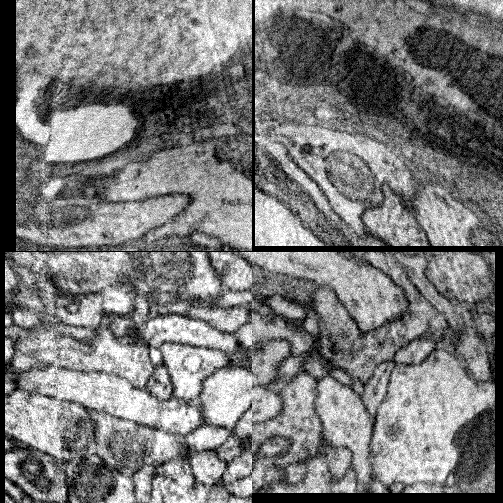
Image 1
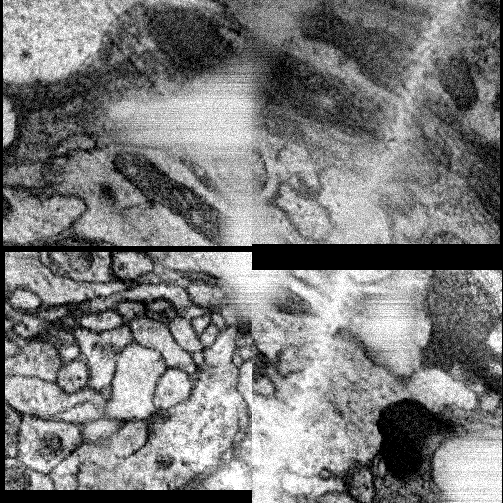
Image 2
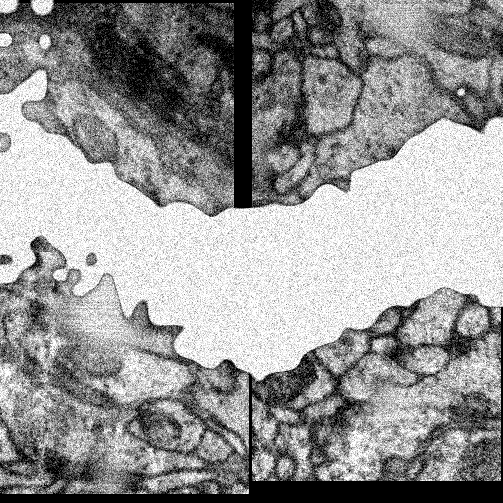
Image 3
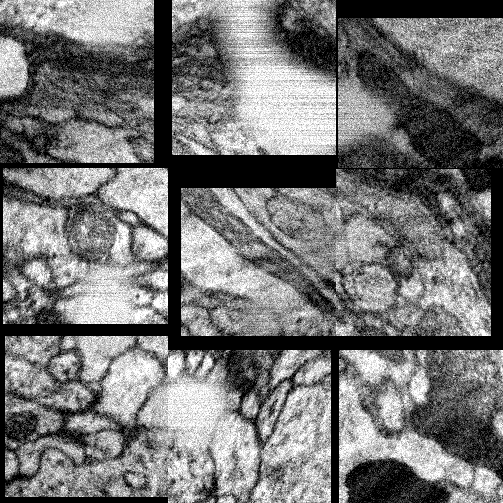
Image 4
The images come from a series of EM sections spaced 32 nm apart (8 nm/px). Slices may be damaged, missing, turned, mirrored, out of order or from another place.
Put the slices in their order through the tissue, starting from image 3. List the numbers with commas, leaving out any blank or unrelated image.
3, 2, 4, 1

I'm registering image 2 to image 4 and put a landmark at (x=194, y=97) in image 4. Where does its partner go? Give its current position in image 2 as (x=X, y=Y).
(x=143, y=94)

